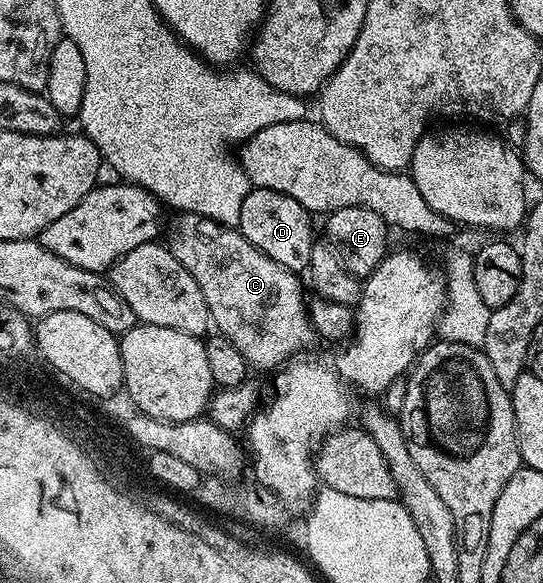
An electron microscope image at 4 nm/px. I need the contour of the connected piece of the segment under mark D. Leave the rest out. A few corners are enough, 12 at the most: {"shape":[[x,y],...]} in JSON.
{"shape":[[250,188],[241,230],[259,251],[301,275],[315,244],[308,209]]}

